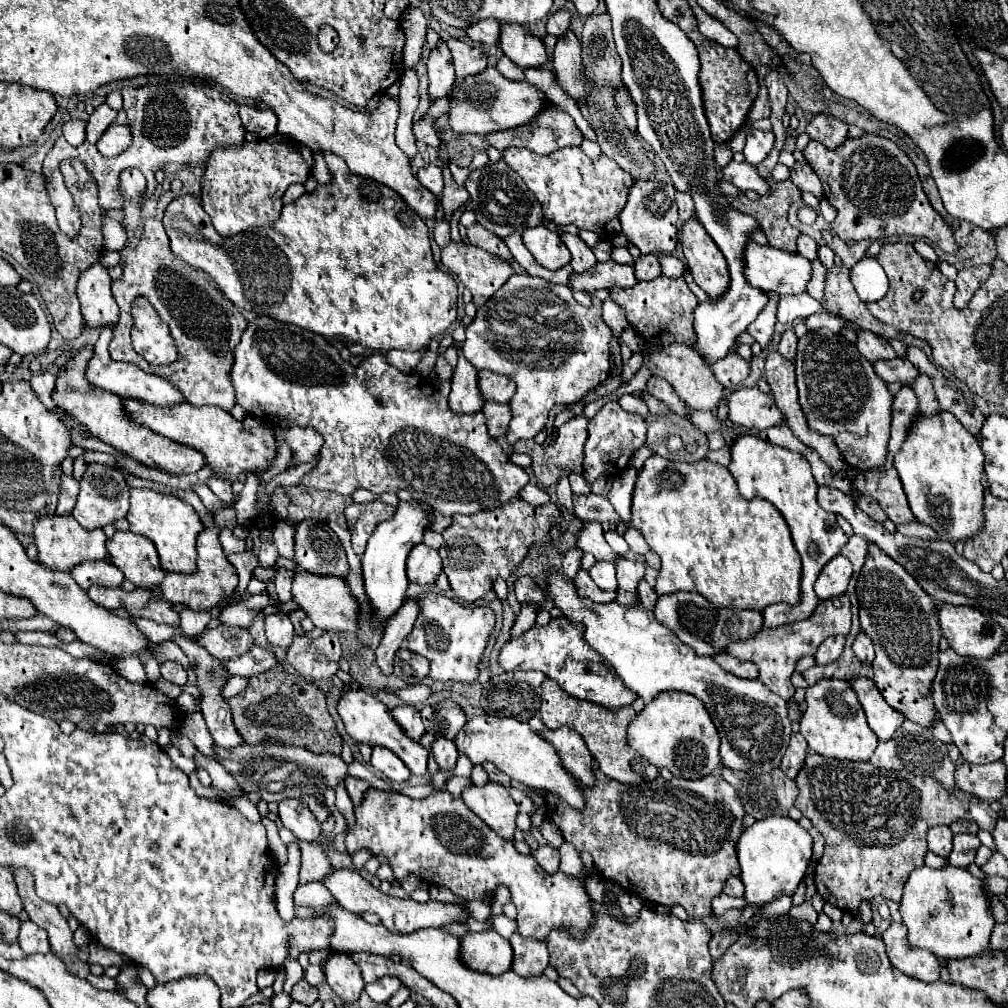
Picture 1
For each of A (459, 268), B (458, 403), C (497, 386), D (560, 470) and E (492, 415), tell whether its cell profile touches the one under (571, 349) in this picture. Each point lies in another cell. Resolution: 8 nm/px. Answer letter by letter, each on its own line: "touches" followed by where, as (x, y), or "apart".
A: touches (497, 290)
B: touches (469, 362)
C: touches (506, 376)
D: touches (522, 440)
E: touches (510, 418)

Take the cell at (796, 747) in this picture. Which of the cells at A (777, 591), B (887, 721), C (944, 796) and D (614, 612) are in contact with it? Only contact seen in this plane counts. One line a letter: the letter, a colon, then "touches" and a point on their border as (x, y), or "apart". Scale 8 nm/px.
A: apart
B: apart
C: touches (802, 765)
D: touches (788, 743)

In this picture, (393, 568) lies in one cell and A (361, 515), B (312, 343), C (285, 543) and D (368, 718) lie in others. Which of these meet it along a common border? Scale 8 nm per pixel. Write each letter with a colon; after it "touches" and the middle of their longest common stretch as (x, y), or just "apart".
A: touches (375, 528)
B: touches (425, 505)
C: apart
D: apart

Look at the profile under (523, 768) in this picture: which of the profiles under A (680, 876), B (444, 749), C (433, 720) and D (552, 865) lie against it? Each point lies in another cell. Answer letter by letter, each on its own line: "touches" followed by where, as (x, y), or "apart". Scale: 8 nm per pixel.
A: touches (565, 800)
B: touches (456, 747)
C: touches (460, 729)
D: apart

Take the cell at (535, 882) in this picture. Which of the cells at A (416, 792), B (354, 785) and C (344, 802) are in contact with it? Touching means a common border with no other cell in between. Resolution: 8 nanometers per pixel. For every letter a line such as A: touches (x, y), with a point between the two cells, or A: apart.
A: touches (414, 798)
B: touches (362, 797)
C: touches (354, 817)

